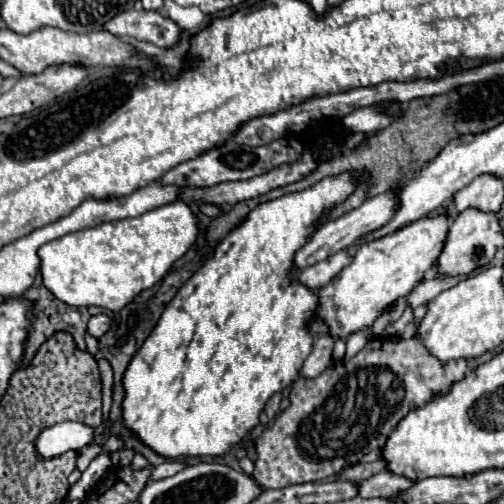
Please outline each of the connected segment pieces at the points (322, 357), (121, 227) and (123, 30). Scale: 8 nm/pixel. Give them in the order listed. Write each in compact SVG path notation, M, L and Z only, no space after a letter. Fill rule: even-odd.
M319 334L313 342L313 352L305 360L301 368L303 378L315 378L319 376L329 364L331 364L331 350L333 350L333 338L329 334Z
M181 200L153 208L141 216L135 218L125 218L125 220L113 220L113 222L103 222L93 228L77 230L71 234L65 234L57 240L51 240L43 244L37 250L37 256L41 260L41 276L43 284L53 296L69 306L99 306L113 310L114 323L120 324L120 311L123 306L127 306L139 292L151 288L157 284L171 268L171 264L181 258L195 242L197 238L197 220L189 206Z
M147 10L121 12L119 16L111 18L103 28L119 38L143 40L159 48L171 48L181 38L181 28L173 20L163 18L159 12Z

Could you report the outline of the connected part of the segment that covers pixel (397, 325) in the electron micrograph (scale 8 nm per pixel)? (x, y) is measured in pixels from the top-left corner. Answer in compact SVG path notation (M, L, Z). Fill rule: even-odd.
M407 308L405 314L397 322L393 322L393 324L389 324L385 328L385 336L393 338L393 340L409 340L409 338L415 336L415 332L417 332L417 328L415 328L415 320L413 320L413 310L411 308Z

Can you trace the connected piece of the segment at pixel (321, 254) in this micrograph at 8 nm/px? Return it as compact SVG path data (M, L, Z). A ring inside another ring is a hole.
M391 190L389 192L383 192L379 196L373 196L373 198L367 198L359 208L339 216L337 220L331 220L331 222L325 222L317 228L317 232L307 240L307 244L303 248L297 250L295 258L293 258L293 270L295 272L301 272L305 270L307 266L315 264L315 262L321 262L329 256L333 256L335 252L339 250L345 250L349 248L351 244L357 242L357 238L361 238L363 234L375 230L375 228L381 228L383 224L387 224L387 220L391 220L391 212L395 212L395 200L391 200Z

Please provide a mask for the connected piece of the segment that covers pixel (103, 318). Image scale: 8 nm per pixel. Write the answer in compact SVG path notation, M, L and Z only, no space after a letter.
M95 314L91 316L89 320L89 326L87 326L87 332L93 336L93 338L101 338L111 326L111 318L107 314Z

